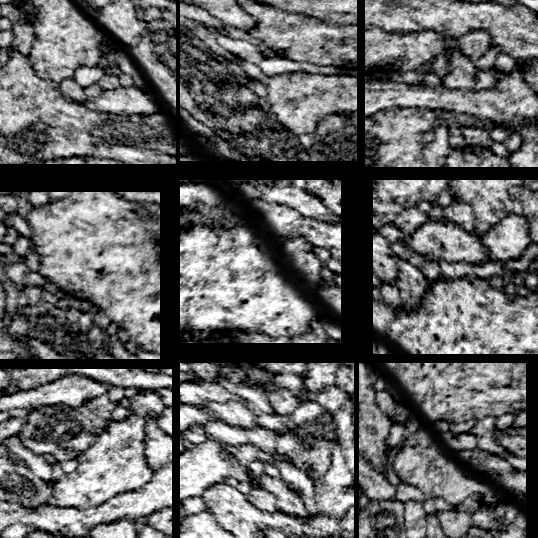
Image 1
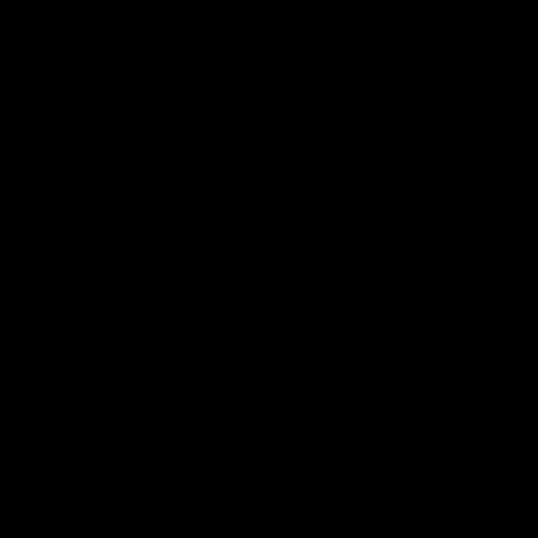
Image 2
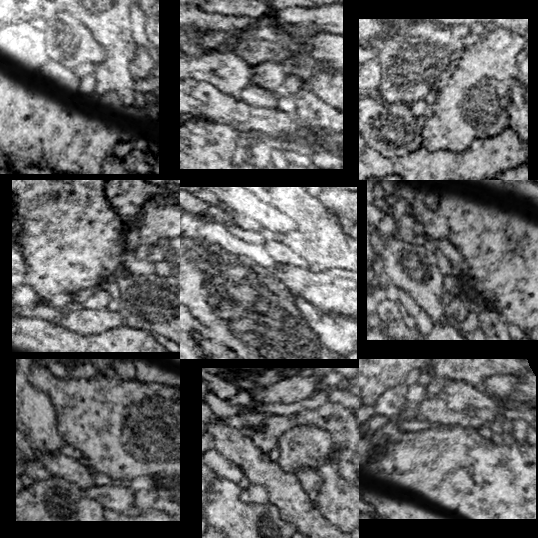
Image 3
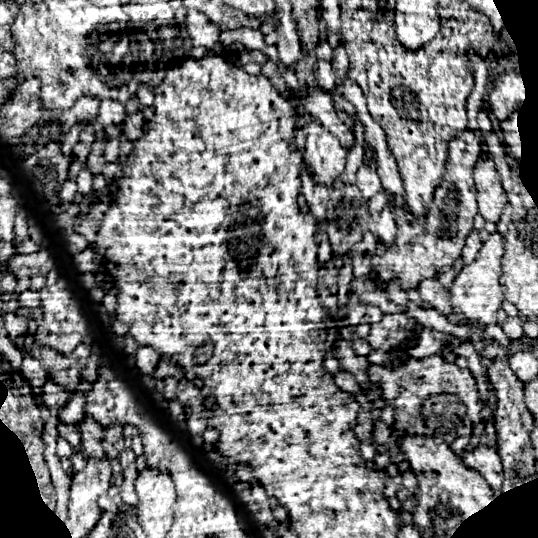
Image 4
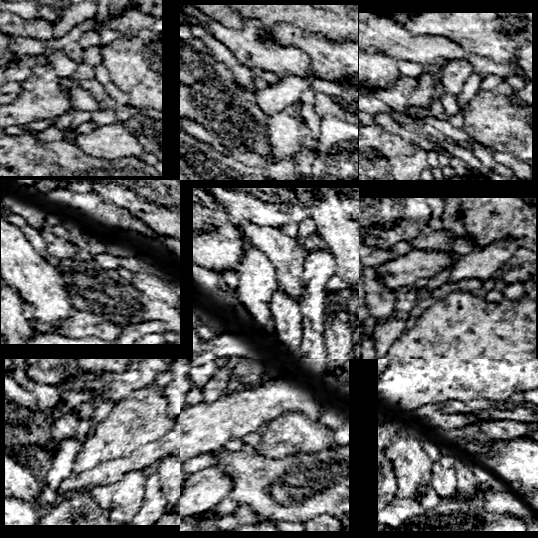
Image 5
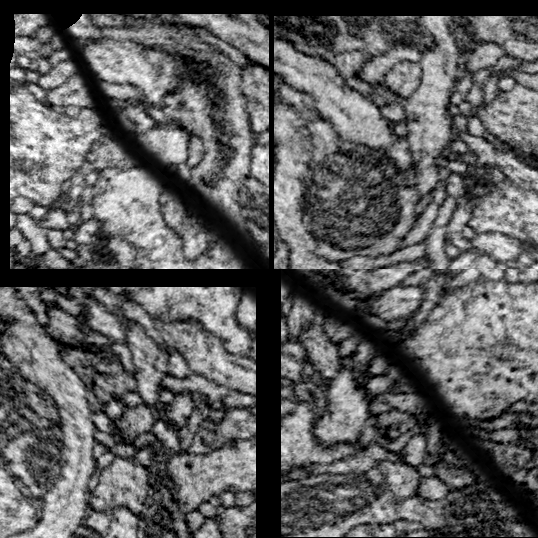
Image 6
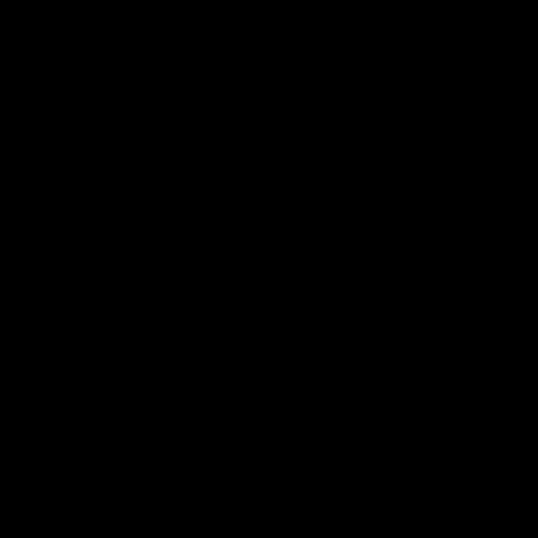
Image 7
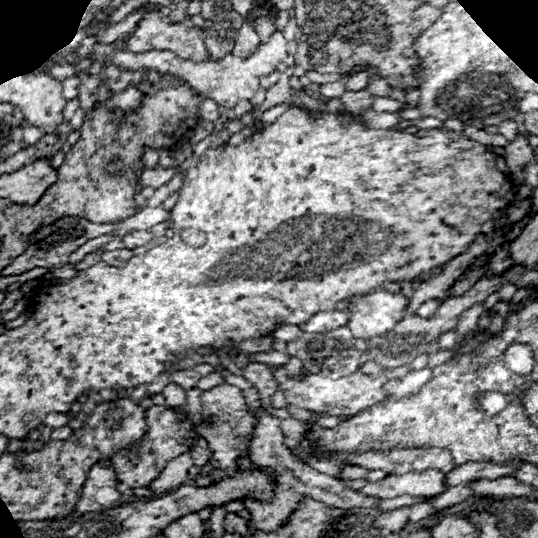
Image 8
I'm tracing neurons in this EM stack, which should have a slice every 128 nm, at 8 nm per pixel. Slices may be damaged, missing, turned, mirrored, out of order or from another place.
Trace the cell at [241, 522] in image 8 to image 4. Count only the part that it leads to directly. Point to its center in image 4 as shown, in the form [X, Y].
[513, 328]

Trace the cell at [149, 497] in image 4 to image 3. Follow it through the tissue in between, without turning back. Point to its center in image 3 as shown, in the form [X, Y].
[36, 416]

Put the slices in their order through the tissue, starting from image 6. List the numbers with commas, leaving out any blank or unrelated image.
6, 5, 1, 3, 8, 4

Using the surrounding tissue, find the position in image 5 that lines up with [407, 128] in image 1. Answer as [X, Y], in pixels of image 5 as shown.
[408, 158]

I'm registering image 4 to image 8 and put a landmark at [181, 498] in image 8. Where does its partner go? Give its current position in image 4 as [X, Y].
[499, 374]

